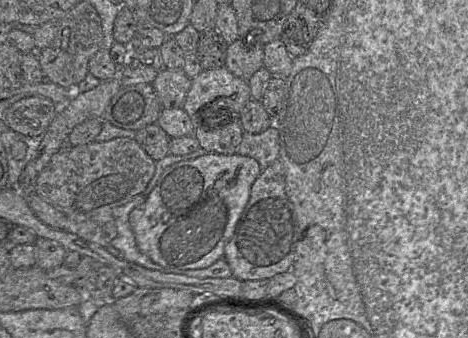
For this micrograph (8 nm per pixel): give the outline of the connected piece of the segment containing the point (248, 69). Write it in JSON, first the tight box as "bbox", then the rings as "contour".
{"bbox":[226,39,264,80],"contour":[[[238,39],[228,46],[226,68],[235,76],[249,80],[264,67],[263,47],[255,47],[251,41]]]}

